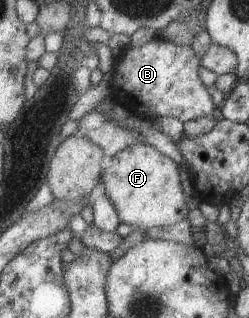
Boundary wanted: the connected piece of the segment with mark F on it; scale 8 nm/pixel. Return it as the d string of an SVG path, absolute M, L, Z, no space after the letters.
M146 142L126 146L120 152L116 152L111 157L109 165L101 172L101 182L104 184L106 198L112 203L122 223L145 230L152 227L164 228L187 220L189 210L186 208L186 197L184 197L180 187L178 165Z

